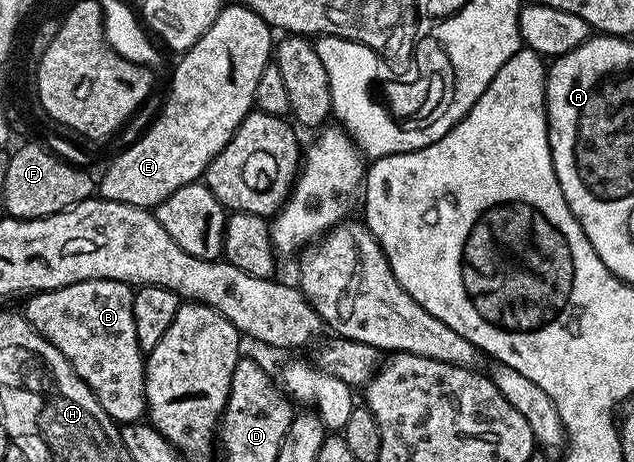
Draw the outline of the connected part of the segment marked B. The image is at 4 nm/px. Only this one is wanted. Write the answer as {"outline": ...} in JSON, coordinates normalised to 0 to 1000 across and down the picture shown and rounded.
{"outline":[[[129,608],[44,641],[39,684],[121,803],[153,872],[189,922],[219,916],[232,892],[229,758],[216,742],[208,619],[194,608]]]}

